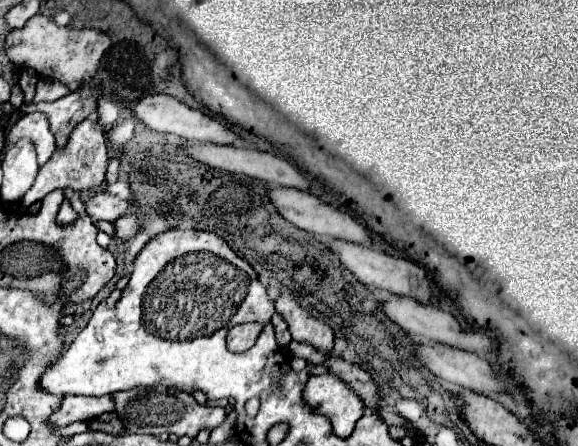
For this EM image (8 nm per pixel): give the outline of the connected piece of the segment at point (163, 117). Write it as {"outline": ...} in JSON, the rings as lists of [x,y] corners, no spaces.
{"outline":[[[153,94],[153,96],[145,96],[139,100],[129,102],[131,112],[137,116],[137,120],[141,120],[145,126],[149,126],[155,132],[169,132],[169,134],[177,134],[189,142],[209,142],[209,144],[233,144],[237,140],[237,136],[227,130],[223,124],[219,124],[217,120],[201,114],[199,110],[189,108],[187,104],[175,100],[173,96],[167,94]]]}

